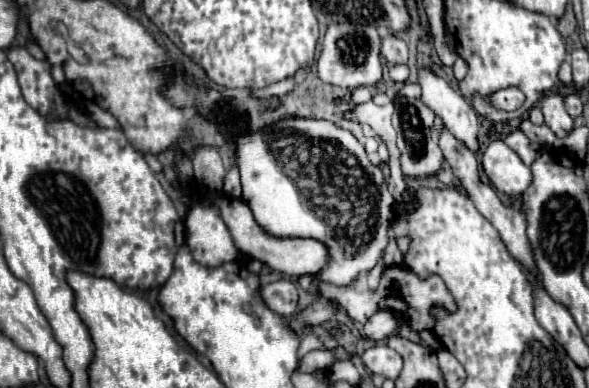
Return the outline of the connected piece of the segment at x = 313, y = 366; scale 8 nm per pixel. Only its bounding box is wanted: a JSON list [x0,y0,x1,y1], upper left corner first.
[298,348,348,372]

